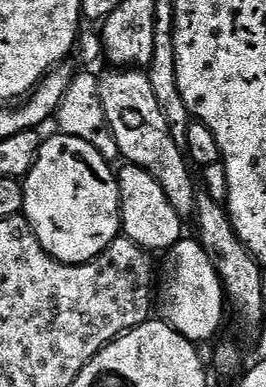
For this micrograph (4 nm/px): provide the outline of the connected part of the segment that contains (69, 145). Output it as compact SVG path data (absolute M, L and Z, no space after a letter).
M62 133L42 142L35 165L24 176L25 209L24 216L29 220L35 237L47 249L51 257L60 263L90 263L99 257L122 234L121 198L119 185L111 163L100 155L95 146L78 137Z

